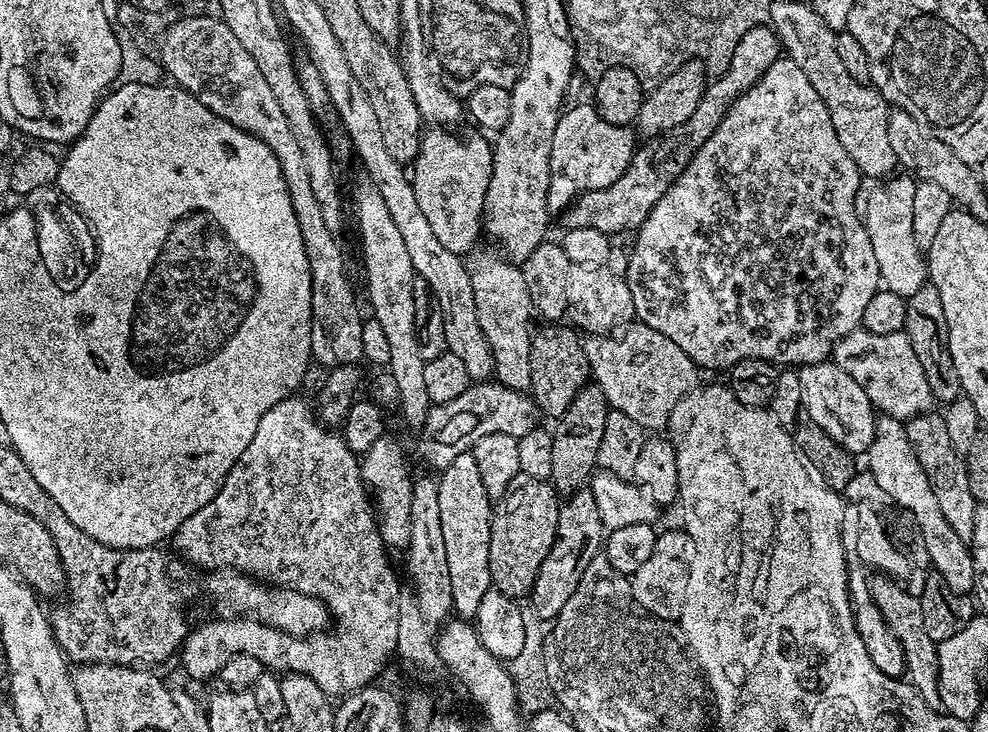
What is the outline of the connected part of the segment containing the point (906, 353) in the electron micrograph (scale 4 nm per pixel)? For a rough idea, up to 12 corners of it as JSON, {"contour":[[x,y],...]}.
{"contour":[[905,331],[851,332],[831,359],[877,413],[933,407]]}

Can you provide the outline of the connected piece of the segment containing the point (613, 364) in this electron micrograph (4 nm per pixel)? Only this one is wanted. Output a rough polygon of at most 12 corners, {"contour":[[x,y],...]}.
{"contour":[[634,320],[585,347],[609,407],[656,432],[699,387],[680,346]]}

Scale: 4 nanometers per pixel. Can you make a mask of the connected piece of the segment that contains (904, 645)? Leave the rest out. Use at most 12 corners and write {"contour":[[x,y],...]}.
{"contour":[[883,574],[872,604],[900,643],[907,683],[939,701],[938,647],[919,595]]}

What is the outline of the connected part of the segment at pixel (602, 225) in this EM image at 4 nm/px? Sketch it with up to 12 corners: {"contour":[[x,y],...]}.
{"contour":[[724,88],[651,139],[610,186],[583,192],[563,227],[638,230],[718,130]]}

